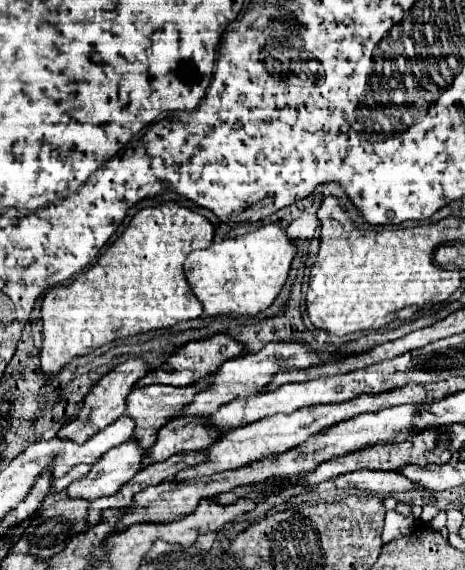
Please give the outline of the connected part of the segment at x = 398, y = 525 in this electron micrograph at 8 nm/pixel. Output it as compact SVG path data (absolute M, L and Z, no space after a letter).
M388 511L386 513L386 519L384 519L382 541L384 543L390 543L394 539L406 537L406 535L410 535L414 531L414 527L416 527L416 521L412 517L402 517L396 511Z

